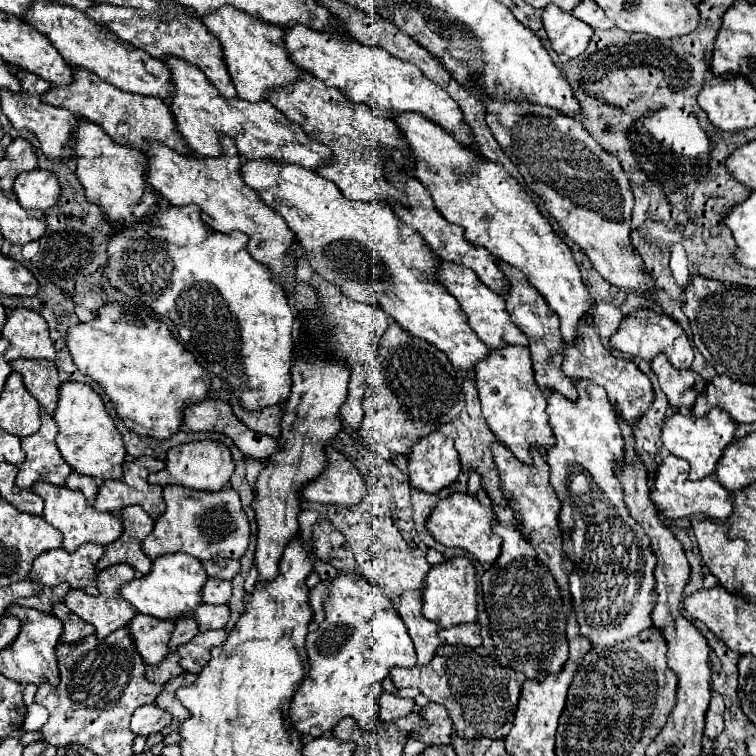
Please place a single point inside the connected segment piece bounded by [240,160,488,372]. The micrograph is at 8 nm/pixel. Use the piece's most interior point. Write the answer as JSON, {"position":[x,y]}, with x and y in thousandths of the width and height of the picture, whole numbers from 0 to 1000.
{"position":[479,327]}

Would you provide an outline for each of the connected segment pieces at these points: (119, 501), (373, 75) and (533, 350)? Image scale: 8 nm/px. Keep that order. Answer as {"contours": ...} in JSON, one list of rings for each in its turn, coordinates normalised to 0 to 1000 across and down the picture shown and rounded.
{"contours":[[[[198,603],[169,608],[164,614],[164,630],[161,630],[161,635],[140,635],[132,643],[127,664],[124,664],[124,672],[132,675],[132,677],[151,677],[151,675],[161,675],[161,672],[167,672],[172,667],[183,667],[183,669],[190,672],[190,677],[196,677],[196,683],[209,685],[217,677],[217,672],[220,672],[217,661],[214,661],[214,643],[198,640],[196,630],[201,624],[212,624],[214,619],[217,619],[217,611],[209,608],[209,606],[198,606]]],[[[392,32],[392,37],[376,40],[373,53],[384,71],[384,79],[394,90],[423,103],[431,108],[431,114],[450,116],[466,135],[481,135],[489,143],[500,143],[511,148],[513,156],[534,146],[558,148],[611,190],[624,190],[624,175],[614,164],[606,138],[593,127],[587,116],[566,106],[553,87],[519,74],[508,63],[484,61],[479,56],[463,53],[460,48],[439,48],[439,42],[413,42],[413,37],[402,37],[402,32]]],[[[659,344],[659,352],[661,357],[672,365],[672,384],[664,389],[667,397],[669,397],[669,407],[677,418],[677,426],[693,437],[693,442],[698,444],[698,460],[701,460],[701,471],[704,471],[704,487],[706,487],[706,500],[712,505],[712,511],[717,516],[735,516],[741,519],[743,524],[754,526],[754,529],[762,529],[765,526],[765,519],[762,519],[762,511],[757,508],[757,503],[751,503],[751,497],[746,497],[741,481],[743,481],[743,463],[746,463],[746,450],[743,450],[743,442],[741,442],[741,423],[735,418],[735,413],[728,413],[722,397],[712,389],[709,381],[701,378],[698,368],[685,360],[683,354],[675,354],[675,349],[667,349]]]]}

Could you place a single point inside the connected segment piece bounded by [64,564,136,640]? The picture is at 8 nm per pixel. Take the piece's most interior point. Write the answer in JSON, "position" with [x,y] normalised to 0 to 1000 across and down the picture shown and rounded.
{"position":[143,808]}

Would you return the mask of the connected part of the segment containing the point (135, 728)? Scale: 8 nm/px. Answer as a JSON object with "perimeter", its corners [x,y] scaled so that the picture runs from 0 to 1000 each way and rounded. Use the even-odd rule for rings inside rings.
{"perimeter":[[[196,931],[196,934],[185,934],[172,955],[172,963],[180,974],[198,974],[212,968],[217,960],[222,960],[228,952],[228,947],[217,939],[212,939],[206,931]]]}

